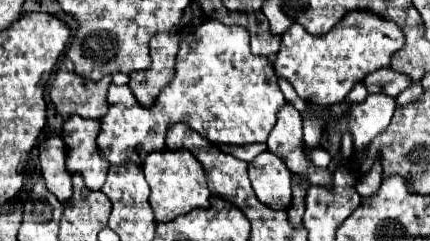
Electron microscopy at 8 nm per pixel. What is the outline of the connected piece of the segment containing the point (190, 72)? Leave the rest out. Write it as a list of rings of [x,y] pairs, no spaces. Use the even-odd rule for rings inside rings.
[[[209,19],[183,37],[181,47],[209,47],[209,53],[181,49],[175,77],[159,93],[153,107],[143,107],[129,85],[109,87],[109,115],[101,117],[101,133],[97,137],[97,145],[109,163],[123,163],[125,159],[143,163],[151,151],[165,151],[167,127],[171,123],[189,123],[189,127],[203,133],[211,143],[247,145],[267,141],[277,123],[277,113],[287,101],[269,57],[251,53],[249,31]]]

